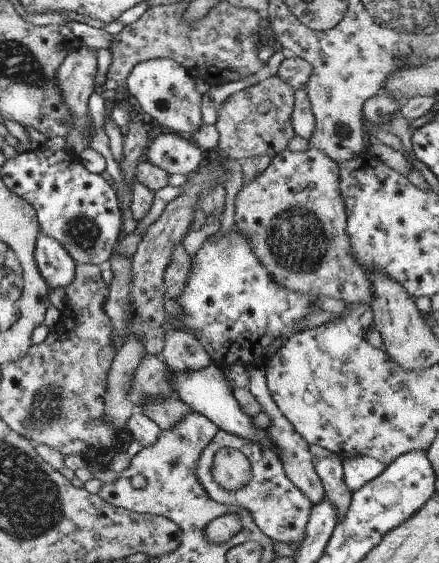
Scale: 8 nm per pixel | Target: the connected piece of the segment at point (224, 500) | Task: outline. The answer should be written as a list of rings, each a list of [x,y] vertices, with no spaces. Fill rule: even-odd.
[[[218,430],[215,436],[209,441],[209,444],[201,450],[197,464],[195,464],[195,476],[201,484],[201,488],[217,504],[225,506],[241,506],[245,508],[255,523],[265,536],[268,536],[274,542],[283,542],[283,544],[296,544],[299,538],[303,538],[303,530],[308,521],[308,516],[312,507],[307,496],[303,494],[286,476],[281,466],[281,461],[276,452],[271,452],[269,448],[263,448],[255,442],[247,442],[235,434],[229,434]],[[221,448],[237,449],[251,466],[251,476],[249,482],[239,488],[237,492],[225,492],[221,486],[211,476],[211,464],[213,464],[214,454]]]

